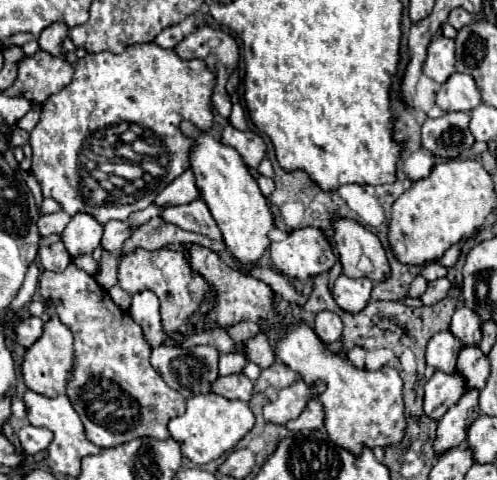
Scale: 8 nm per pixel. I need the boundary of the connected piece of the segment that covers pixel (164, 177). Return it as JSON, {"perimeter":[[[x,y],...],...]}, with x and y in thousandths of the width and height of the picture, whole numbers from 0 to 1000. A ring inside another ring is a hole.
{"perimeter":[[[312,88],[300,92],[268,92],[256,96],[243,113],[227,108],[199,108],[199,113],[175,113],[171,121],[159,121],[151,129],[151,154],[139,179],[131,179],[123,192],[99,200],[99,208],[82,221],[82,254],[62,275],[62,308],[66,308],[66,363],[78,375],[87,392],[87,408],[111,413],[135,446],[155,442],[179,442],[187,446],[203,467],[215,458],[256,458],[260,446],[272,438],[288,438],[316,404],[336,392],[352,371],[360,371],[380,350],[380,321],[392,304],[392,292],[384,283],[372,283],[360,267],[368,250],[392,258],[396,271],[421,275],[429,263],[429,221],[425,221],[425,196],[433,183],[433,154],[416,142],[416,133],[400,121],[368,125],[348,104],[324,100]],[[243,254],[280,258],[284,267],[304,271],[312,283],[324,288],[324,317],[316,317],[316,329],[304,325],[304,342],[292,346],[292,358],[284,371],[252,379],[247,404],[219,404],[203,400],[203,388],[195,375],[183,371],[175,350],[163,342],[163,317],[191,317],[191,275],[211,271],[219,263],[235,263]]]}

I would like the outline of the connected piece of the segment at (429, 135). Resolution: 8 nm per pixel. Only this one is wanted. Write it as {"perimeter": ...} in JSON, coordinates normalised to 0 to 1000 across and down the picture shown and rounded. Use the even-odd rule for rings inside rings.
{"perimeter":[[[899,233],[887,246],[859,246],[847,267],[851,304],[883,329],[920,329],[956,300],[940,233]]]}

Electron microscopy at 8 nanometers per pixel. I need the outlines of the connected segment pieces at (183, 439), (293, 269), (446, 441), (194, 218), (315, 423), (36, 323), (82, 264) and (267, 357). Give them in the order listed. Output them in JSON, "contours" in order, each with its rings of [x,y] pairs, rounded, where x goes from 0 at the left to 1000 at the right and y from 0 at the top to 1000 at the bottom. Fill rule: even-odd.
{"contours":[[[[437,821],[388,825],[376,833],[376,858],[340,879],[344,913],[360,921],[368,950],[376,950],[392,967],[416,967],[425,958],[445,954],[465,942],[477,921],[513,888],[513,867],[497,838],[457,833]]],[[[626,471],[581,483],[569,504],[549,504],[541,525],[553,558],[581,579],[630,579],[678,546],[662,492]]],[[[940,808],[940,817],[928,825],[928,833],[895,858],[895,867],[883,875],[879,888],[879,913],[875,913],[875,938],[891,946],[903,933],[924,929],[940,913],[944,888],[960,875],[968,863],[964,854],[964,813]]],[[[388,417],[384,425],[328,433],[324,454],[328,454],[328,463],[344,463],[376,483],[396,483],[396,488],[421,492],[433,504],[449,500],[445,479],[437,475],[437,467],[408,417]]],[[[622,833],[618,850],[610,854],[610,863],[594,875],[581,875],[581,883],[573,883],[581,896],[606,900],[606,896],[634,896],[634,892],[650,892],[654,883],[654,854],[638,833]]],[[[58,663],[58,667],[42,667],[34,679],[30,679],[30,704],[34,704],[34,717],[50,721],[50,725],[62,725],[87,696],[87,679],[91,671],[82,663]]],[[[155,533],[151,542],[147,542],[147,550],[155,554],[155,558],[163,558],[163,563],[171,563],[175,571],[195,571],[195,563],[203,558],[203,542],[191,542],[187,533]]],[[[521,696],[517,704],[501,708],[493,717],[493,729],[497,729],[497,746],[505,754],[521,758],[529,771],[549,763],[549,754],[553,754],[553,733],[549,733],[549,725],[541,717],[541,704],[533,696]]]]}

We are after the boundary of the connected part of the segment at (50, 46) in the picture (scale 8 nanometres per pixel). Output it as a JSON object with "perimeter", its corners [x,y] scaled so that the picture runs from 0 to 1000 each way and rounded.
{"perimeter":[[[111,46],[111,50],[95,54],[95,58],[82,67],[82,75],[78,75],[78,96],[91,100],[95,108],[123,113],[123,108],[127,108],[123,88],[127,88],[127,79],[135,79],[135,71],[139,71],[135,50],[127,50],[127,46]]]}

